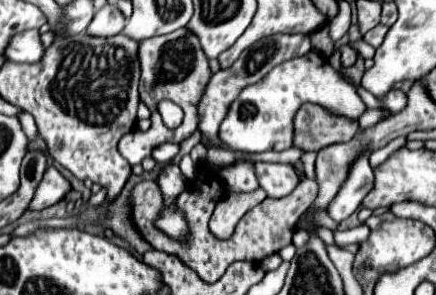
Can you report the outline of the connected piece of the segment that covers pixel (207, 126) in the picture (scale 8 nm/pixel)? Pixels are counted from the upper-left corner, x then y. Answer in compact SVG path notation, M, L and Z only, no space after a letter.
M270 35L270 37L264 37L260 39L258 43L254 43L254 47L250 47L248 51L244 51L238 61L228 67L228 69L220 69L218 73L214 73L202 93L202 99L198 101L198 131L202 133L202 145L206 147L220 147L220 149L228 149L226 143L220 141L218 137L218 127L230 107L230 103L240 95L240 91L246 87L246 85L252 85L252 83L258 83L262 77L266 77L276 65L288 61L288 59L294 59L294 57L300 57L304 53L310 51L310 37L308 35Z

